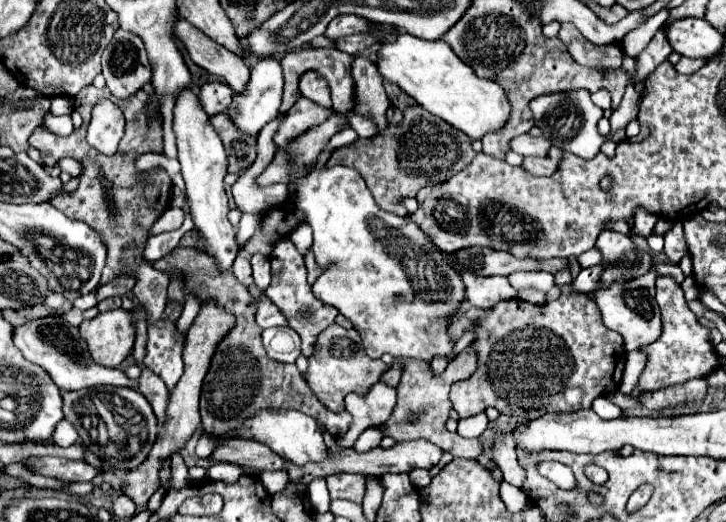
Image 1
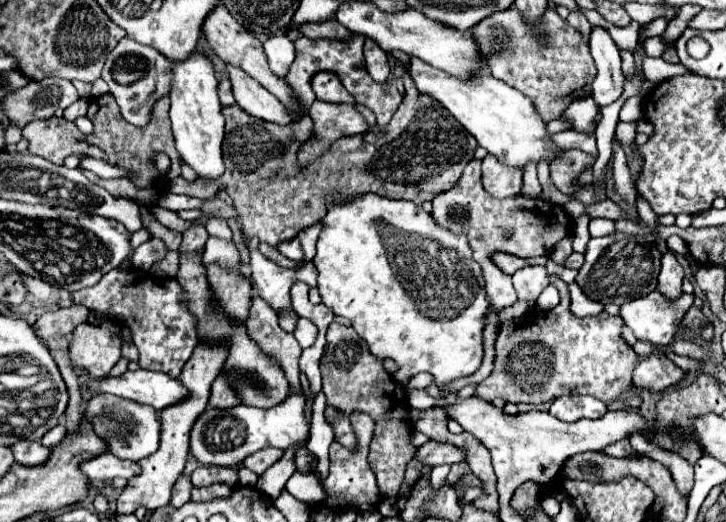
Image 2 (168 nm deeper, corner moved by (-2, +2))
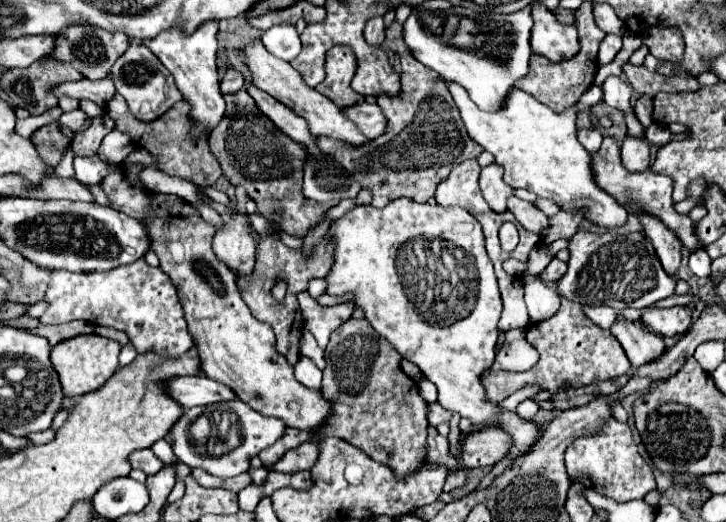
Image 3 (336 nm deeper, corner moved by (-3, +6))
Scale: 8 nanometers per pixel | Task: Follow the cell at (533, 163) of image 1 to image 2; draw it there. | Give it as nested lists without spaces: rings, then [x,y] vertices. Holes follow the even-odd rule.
[[[569,149],[569,151],[563,151],[563,155],[559,155],[559,159],[553,159],[549,163],[549,169],[551,169],[551,175],[553,175],[553,183],[557,189],[563,189],[565,195],[573,195],[579,187],[573,185],[575,177],[587,167],[587,165],[593,165],[595,163],[595,157],[593,155],[587,155],[579,149]]]

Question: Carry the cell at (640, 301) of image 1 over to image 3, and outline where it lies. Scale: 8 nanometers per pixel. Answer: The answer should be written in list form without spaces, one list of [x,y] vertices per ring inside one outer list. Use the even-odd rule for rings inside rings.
[[[670,307],[670,309],[648,309],[642,315],[642,323],[664,337],[684,335],[692,325],[692,311],[688,307]]]

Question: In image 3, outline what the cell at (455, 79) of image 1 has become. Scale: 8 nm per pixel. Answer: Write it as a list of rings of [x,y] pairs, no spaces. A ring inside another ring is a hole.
[[[448,83],[448,89],[460,109],[468,135],[496,157],[496,163],[504,169],[504,181],[510,187],[528,189],[536,197],[554,201],[564,211],[590,209],[590,223],[604,229],[626,225],[626,207],[596,185],[590,153],[576,139],[576,105],[554,113],[532,95],[512,89],[502,111],[486,113],[472,103],[464,87]]]

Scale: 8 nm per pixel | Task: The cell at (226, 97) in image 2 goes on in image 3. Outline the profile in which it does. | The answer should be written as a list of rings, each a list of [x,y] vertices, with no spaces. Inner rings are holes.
[[[232,67],[226,69],[222,81],[220,81],[220,91],[226,95],[226,93],[236,93],[244,87],[244,75]]]

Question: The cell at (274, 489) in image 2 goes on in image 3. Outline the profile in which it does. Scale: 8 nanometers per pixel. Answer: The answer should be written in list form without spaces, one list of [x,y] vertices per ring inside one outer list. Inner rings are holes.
[[[306,291],[298,295],[300,307],[302,307],[302,317],[304,317],[304,327],[314,335],[318,345],[324,349],[328,345],[328,339],[336,327],[340,327],[344,321],[348,321],[356,309],[356,303],[340,303],[332,307],[324,307],[318,301],[314,301]]]

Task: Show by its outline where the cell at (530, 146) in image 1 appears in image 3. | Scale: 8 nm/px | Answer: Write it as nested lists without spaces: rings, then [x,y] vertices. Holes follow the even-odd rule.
[[[590,127],[590,129],[580,129],[578,131],[578,141],[594,155],[600,145],[602,145],[602,133],[596,129],[596,127]]]

